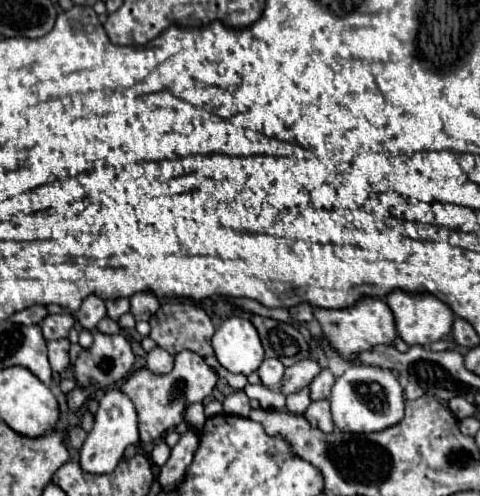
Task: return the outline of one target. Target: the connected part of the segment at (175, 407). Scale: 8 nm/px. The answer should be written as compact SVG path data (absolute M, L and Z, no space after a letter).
M181 351L175 355L175 365L169 373L155 375L147 367L141 367L133 371L119 389L135 403L137 417L139 417L139 439L141 443L155 443L161 439L167 431L175 429L183 421L183 413L189 405L197 401L205 401L215 385L219 381L219 375L215 369L211 369L203 357L199 357L193 351Z

